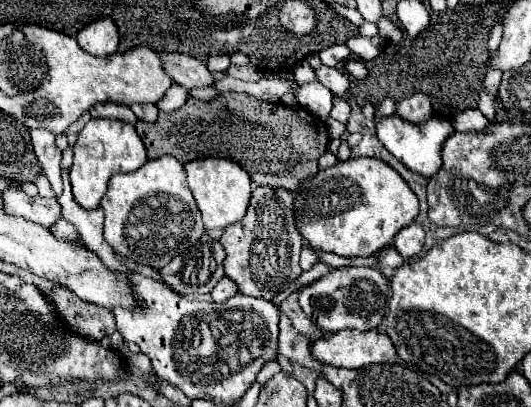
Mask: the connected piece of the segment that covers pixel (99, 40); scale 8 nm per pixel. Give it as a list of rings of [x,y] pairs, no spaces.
[[[111,17],[91,21],[87,27],[83,27],[77,33],[75,39],[87,53],[97,55],[97,57],[107,57],[107,55],[115,53],[119,47],[117,27]]]

